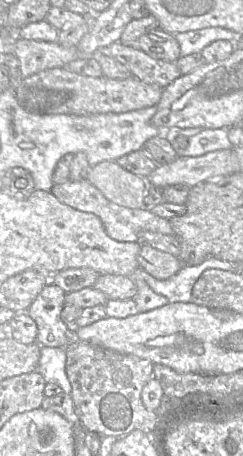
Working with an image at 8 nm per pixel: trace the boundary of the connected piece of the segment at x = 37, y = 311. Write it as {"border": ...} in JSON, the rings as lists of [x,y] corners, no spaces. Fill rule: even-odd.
{"border":[[[49,282],[28,308],[37,325],[36,342],[40,346],[65,348],[72,340],[72,327],[61,319],[65,296],[60,287]]]}

